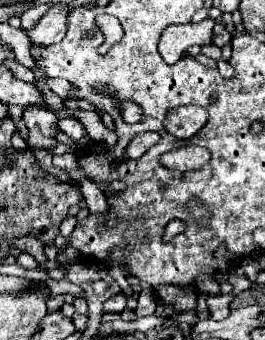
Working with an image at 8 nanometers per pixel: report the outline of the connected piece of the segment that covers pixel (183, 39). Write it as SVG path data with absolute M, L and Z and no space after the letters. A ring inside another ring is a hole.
M204 19L200 23L170 25L170 29L166 29L162 33L158 53L162 55L162 59L166 59L166 63L172 65L182 57L182 53L188 47L192 47L192 45L210 45L212 27L214 27L212 19Z

